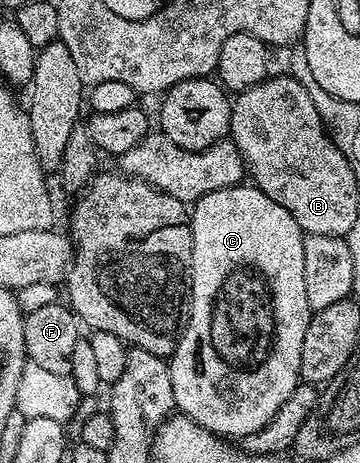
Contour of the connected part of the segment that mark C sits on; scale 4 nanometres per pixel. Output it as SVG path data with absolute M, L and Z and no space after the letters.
M235 186L221 188L212 194L204 194L204 198L195 200L189 213L192 230L192 274L190 275L190 317L174 355L169 357L170 377L172 378L172 394L175 409L181 415L192 418L200 426L210 432L216 432L223 438L245 438L248 434L259 432L288 402L288 394L296 390L300 382L300 346L304 346L304 330L308 330L308 322L312 315L308 306L308 294L304 290L304 235L302 227L280 206L280 202L272 202L268 194L264 194L257 186Z

